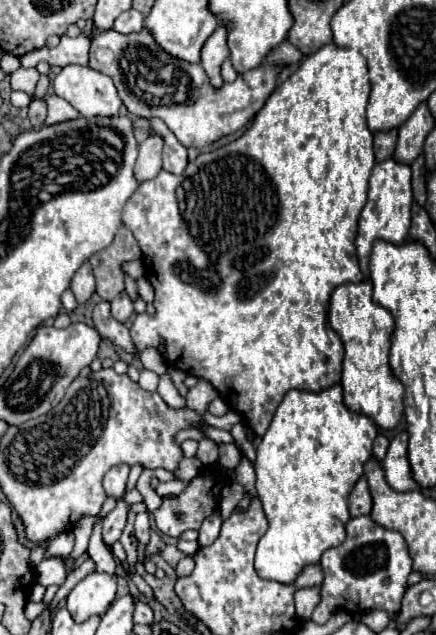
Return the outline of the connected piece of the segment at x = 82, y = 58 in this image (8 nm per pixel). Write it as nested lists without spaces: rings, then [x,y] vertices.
[[[79,34],[77,38],[63,36],[57,48],[41,48],[21,56],[21,66],[35,67],[41,60],[61,68],[67,64],[89,64],[89,44],[91,40],[83,34]]]

